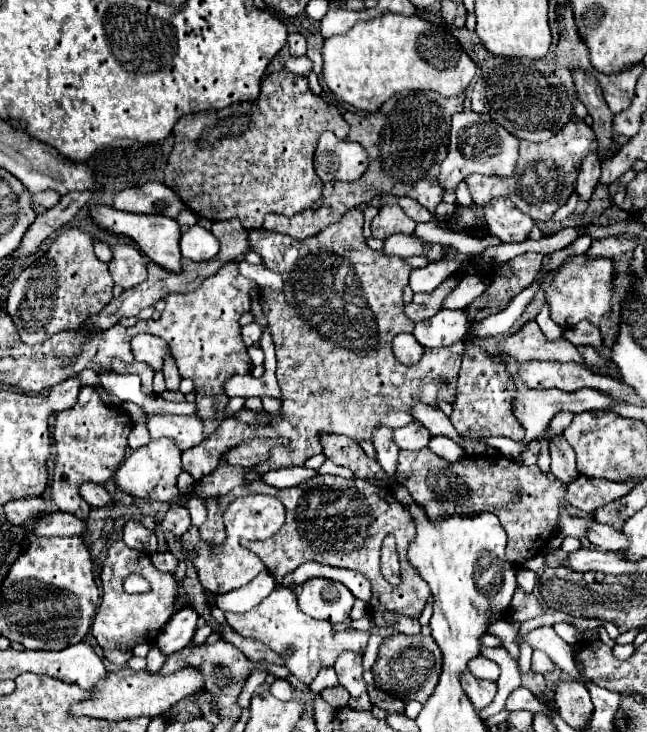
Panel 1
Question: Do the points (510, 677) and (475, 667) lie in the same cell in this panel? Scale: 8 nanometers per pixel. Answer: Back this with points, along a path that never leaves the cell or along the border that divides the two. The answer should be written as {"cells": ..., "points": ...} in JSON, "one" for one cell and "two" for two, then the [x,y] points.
{"cells":"two","points":[[481,655],[484,655],[486,658],[489,658],[490,660],[493,660],[501,668],[501,674],[497,682]]}

